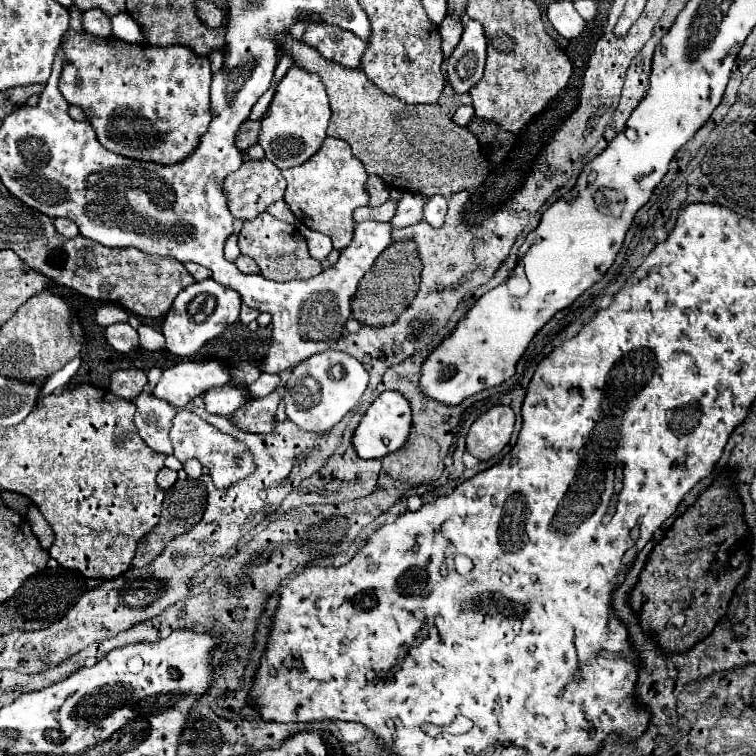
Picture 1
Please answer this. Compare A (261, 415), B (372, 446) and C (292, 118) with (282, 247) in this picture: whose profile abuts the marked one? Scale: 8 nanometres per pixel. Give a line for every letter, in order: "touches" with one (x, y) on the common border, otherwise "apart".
A: apart
B: apart
C: apart

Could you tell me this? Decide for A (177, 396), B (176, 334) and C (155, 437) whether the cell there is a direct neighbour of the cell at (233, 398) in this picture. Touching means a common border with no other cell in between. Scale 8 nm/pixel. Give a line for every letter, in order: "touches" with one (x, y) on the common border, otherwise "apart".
A: touches (214, 386)
B: apart
C: apart

